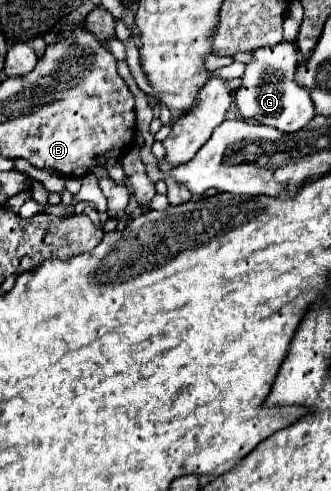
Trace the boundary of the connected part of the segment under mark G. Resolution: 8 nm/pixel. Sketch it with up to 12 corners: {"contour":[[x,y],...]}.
{"contour":[[295,39],[253,51],[243,119],[295,133],[315,117]]}

